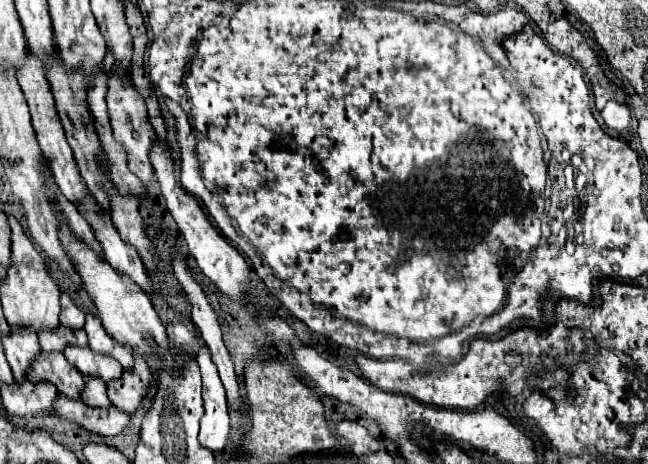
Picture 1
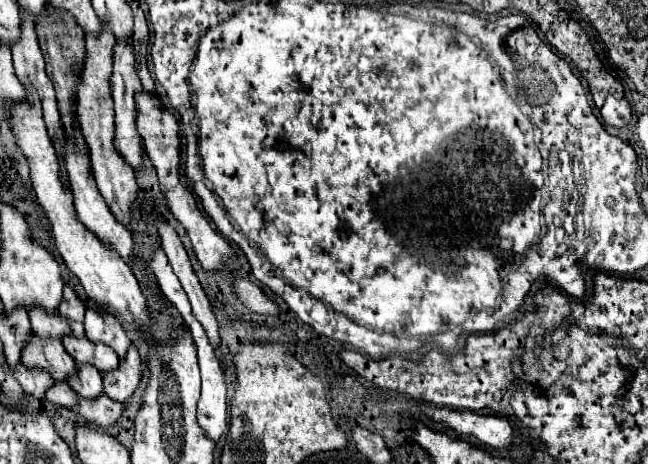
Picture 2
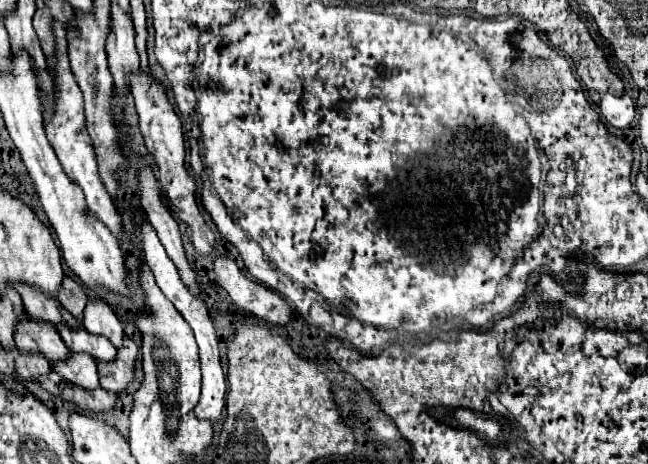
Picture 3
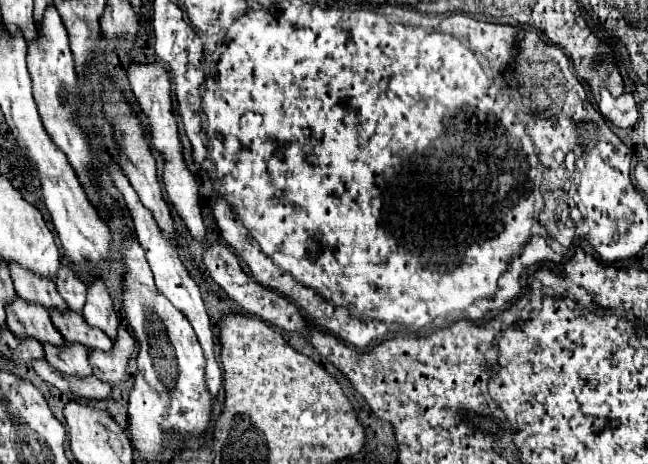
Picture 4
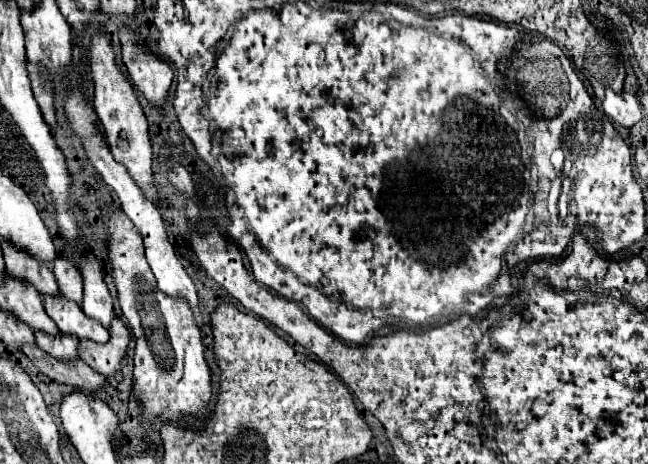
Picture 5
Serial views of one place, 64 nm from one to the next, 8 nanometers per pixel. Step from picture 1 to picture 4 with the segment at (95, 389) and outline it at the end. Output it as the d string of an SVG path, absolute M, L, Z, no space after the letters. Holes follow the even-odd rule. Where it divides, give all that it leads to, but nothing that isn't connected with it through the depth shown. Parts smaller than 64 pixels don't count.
M42 344L46 360L52 364L52 368L72 374L72 376L90 376L92 368L88 364L88 348L82 344L64 344L62 348L52 344Z

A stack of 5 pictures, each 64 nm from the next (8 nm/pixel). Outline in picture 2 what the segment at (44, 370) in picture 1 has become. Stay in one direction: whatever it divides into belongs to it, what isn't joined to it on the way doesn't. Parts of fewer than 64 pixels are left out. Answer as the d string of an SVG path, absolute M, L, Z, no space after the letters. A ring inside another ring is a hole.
M36 334L22 348L22 362L30 368L48 368L52 378L60 382L66 382L68 374L76 370L76 362L64 350L60 338L40 338Z

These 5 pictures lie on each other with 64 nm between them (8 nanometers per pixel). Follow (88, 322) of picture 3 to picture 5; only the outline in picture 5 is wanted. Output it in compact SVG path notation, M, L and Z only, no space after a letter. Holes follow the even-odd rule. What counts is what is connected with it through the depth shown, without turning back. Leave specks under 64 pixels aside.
M88 250L84 252L84 262L80 262L78 270L82 272L84 278L84 300L82 300L82 310L92 316L94 320L102 322L104 328L110 328L112 322L112 298L104 282L102 268L96 260L96 256Z

